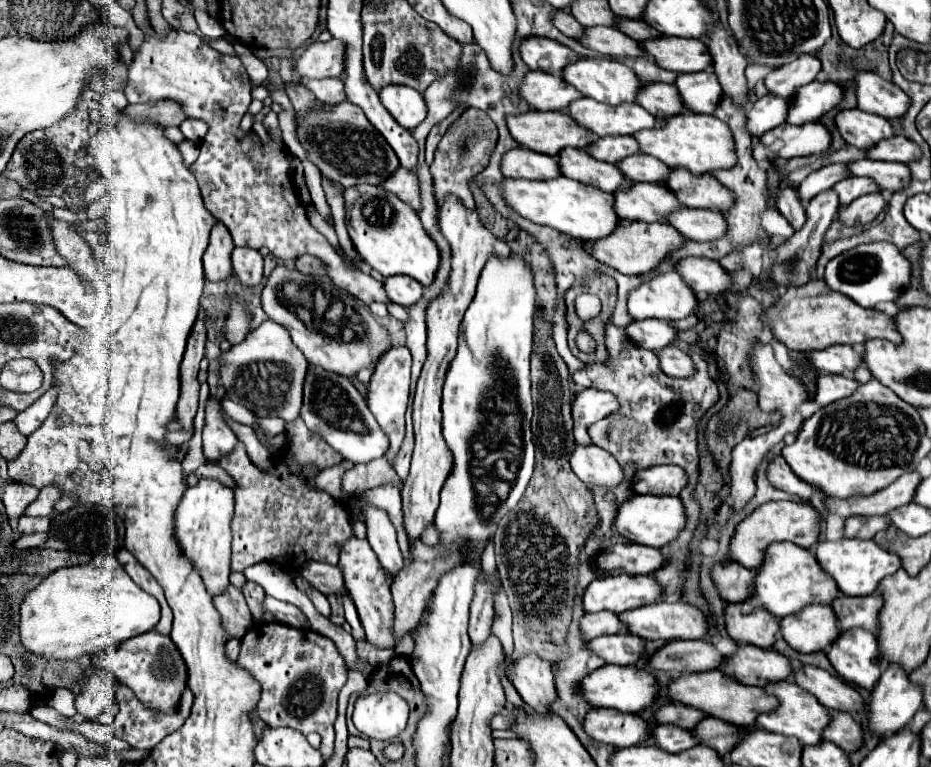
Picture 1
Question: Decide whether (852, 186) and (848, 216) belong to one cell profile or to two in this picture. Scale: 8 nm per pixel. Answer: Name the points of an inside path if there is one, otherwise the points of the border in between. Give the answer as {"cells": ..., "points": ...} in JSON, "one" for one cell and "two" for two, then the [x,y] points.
{"cells":"two","points":[[840,208],[847,208],[853,201],[855,201],[855,199],[858,199],[863,195],[868,195],[869,193],[874,193],[875,191],[880,190]]}

